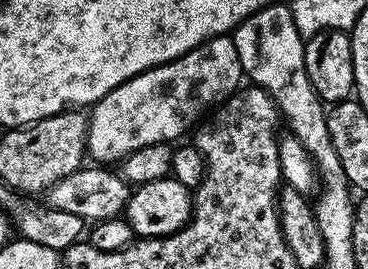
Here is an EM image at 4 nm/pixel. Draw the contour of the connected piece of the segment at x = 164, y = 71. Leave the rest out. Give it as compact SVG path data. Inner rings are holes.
M226 35L211 37L167 65L145 69L94 102L86 132L89 156L94 156L98 163L118 163L140 147L177 142L190 124L193 126L211 106L229 97L243 81L240 55Z

